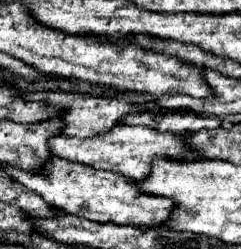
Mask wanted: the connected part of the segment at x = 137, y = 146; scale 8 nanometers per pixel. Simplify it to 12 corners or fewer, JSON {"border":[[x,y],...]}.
{"border":[[116,125],[52,137],[52,155],[130,179],[154,157],[198,159],[186,137]]}

